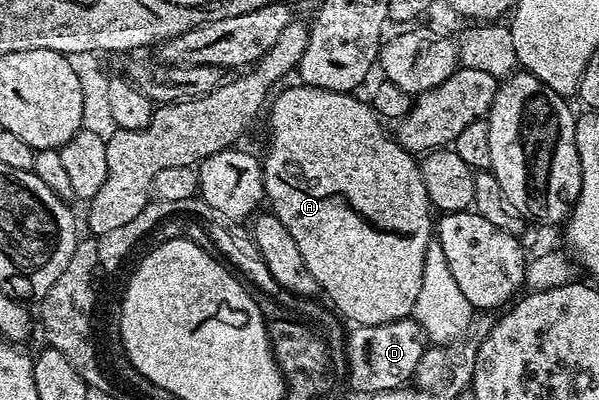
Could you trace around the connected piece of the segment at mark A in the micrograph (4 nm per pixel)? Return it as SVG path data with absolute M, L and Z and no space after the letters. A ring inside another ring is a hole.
M306 86L298 87L285 89L279 97L276 95L270 101L269 111L266 113L266 116L268 115L267 153L262 153L261 156L263 195L266 203L269 205L270 211L274 212L277 218L281 218L281 226L285 226L285 230L289 230L293 242L297 242L297 250L301 250L301 258L305 258L305 266L309 266L309 274L313 274L313 278L317 278L320 293L331 299L330 307L344 321L352 320L350 323L355 326L361 324L377 326L378 324L388 324L394 320L406 320L414 313L417 294L421 294L421 274L425 262L425 250L433 243L433 216L431 220L433 209L429 194L425 190L420 161L412 153L405 151L394 135L389 134L388 129L387 132L383 129L384 121L366 99L365 101L358 100L358 95L350 92L334 92Z

